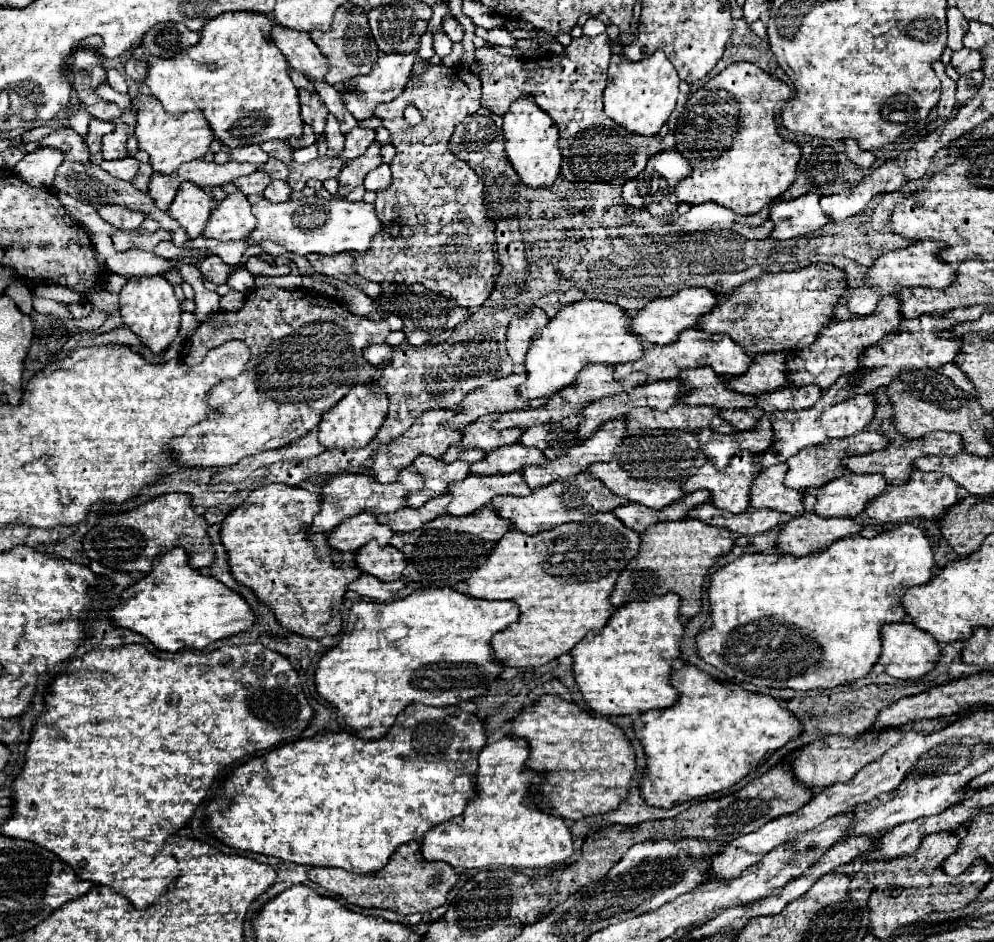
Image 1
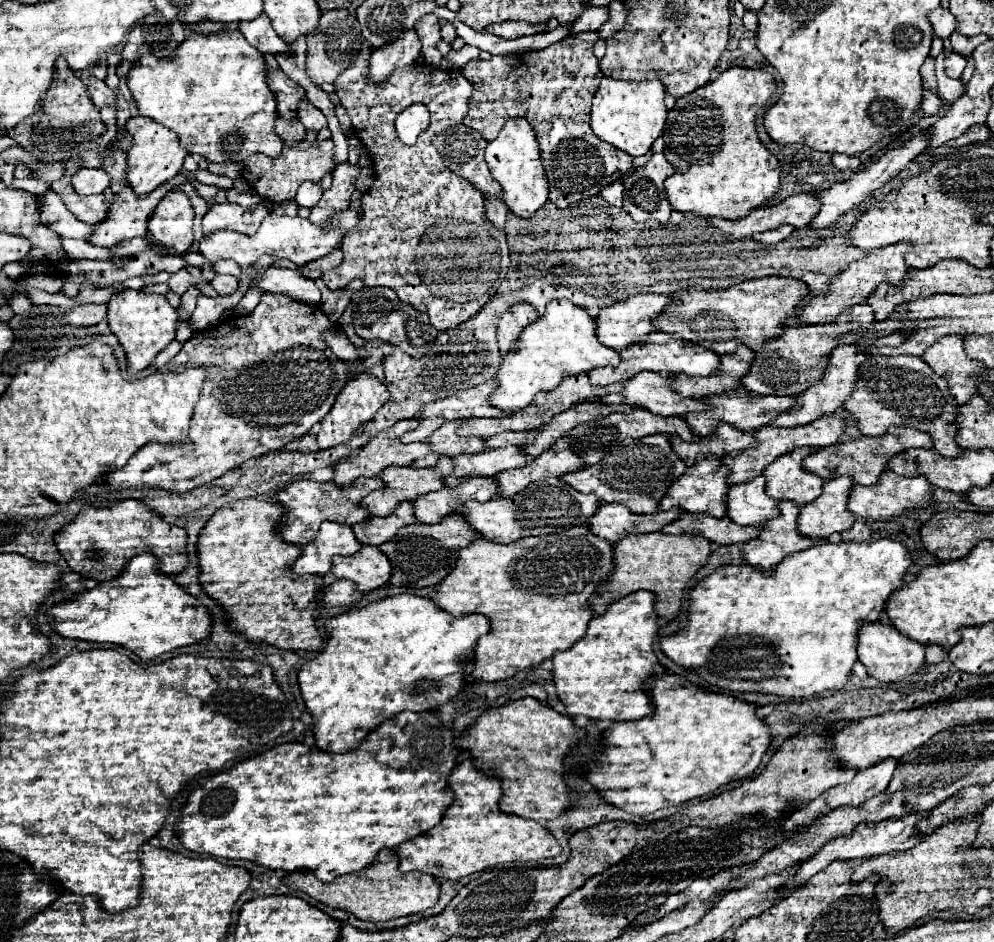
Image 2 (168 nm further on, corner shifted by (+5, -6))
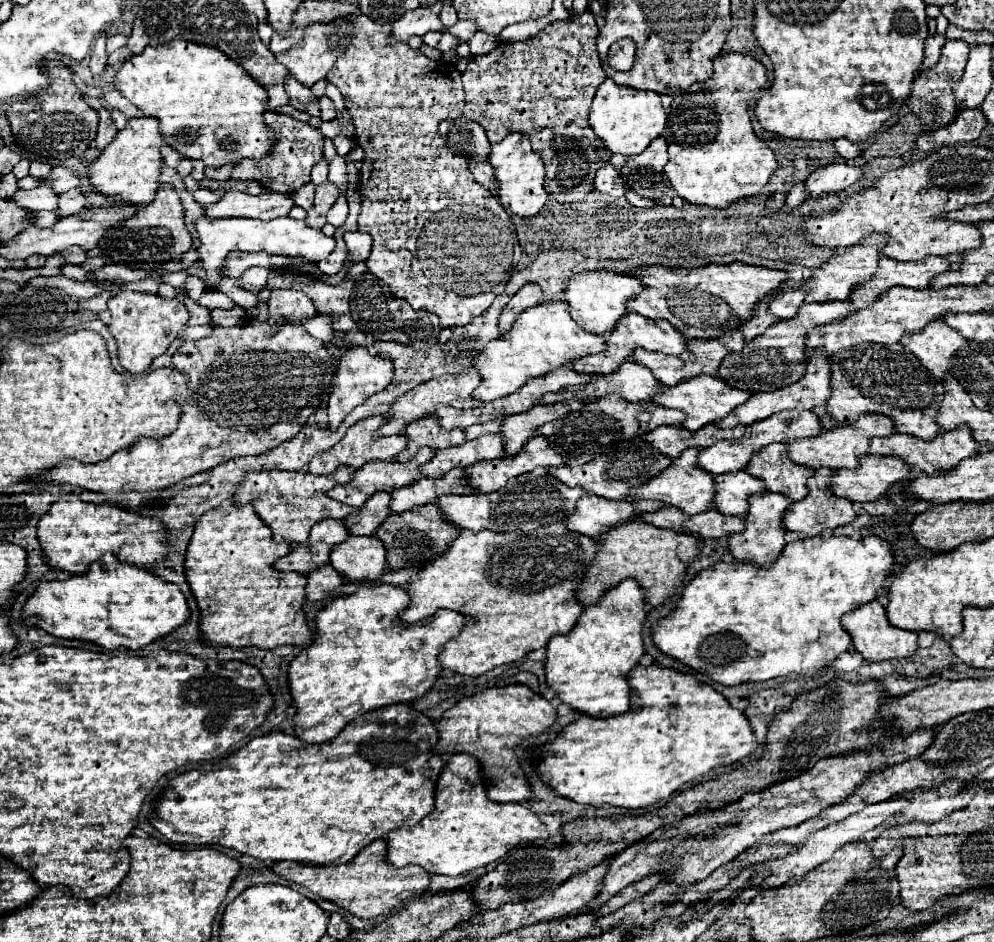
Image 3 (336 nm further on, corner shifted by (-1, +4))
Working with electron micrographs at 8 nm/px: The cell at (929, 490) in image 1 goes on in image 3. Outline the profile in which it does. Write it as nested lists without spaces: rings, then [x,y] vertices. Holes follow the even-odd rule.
[[[865,454],[863,458],[859,458],[859,468],[835,470],[833,478],[829,482],[829,490],[833,490],[835,496],[847,498],[851,502],[871,502],[871,500],[881,498],[889,490],[889,486],[893,486],[895,482],[899,482],[907,476],[909,476],[909,466],[903,460],[899,460],[895,456],[869,456],[869,454]]]

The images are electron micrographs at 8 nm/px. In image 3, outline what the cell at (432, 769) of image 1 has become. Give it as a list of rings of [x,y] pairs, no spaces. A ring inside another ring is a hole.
[[[393,704],[393,706],[383,706],[379,710],[367,712],[363,716],[357,716],[351,726],[347,726],[339,736],[335,736],[329,742],[323,744],[307,744],[299,740],[297,736],[289,736],[283,732],[271,732],[267,736],[253,738],[247,746],[237,750],[235,754],[223,758],[217,764],[199,764],[193,766],[195,770],[187,770],[179,774],[163,792],[163,796],[157,802],[155,816],[151,818],[151,824],[171,842],[175,844],[195,844],[195,846],[207,846],[207,844],[219,844],[225,848],[239,850],[241,854],[249,854],[259,860],[295,860],[301,864],[345,864],[349,862],[363,846],[371,844],[377,838],[385,838],[391,830],[401,828],[401,826],[415,826],[421,822],[431,810],[435,810],[435,782],[439,778],[439,772],[443,768],[443,760],[437,754],[431,754],[431,746],[437,742],[437,730],[435,722],[423,716],[421,712],[415,712],[407,704]]]

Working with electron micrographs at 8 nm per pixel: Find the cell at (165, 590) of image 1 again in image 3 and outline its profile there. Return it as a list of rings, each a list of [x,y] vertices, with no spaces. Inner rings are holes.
[[[105,554],[83,574],[39,584],[25,602],[21,616],[27,626],[37,626],[59,638],[93,642],[105,650],[139,650],[185,624],[189,608],[179,586]]]

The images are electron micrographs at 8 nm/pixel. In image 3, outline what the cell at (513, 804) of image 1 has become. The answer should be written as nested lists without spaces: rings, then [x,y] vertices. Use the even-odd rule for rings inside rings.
[[[469,754],[447,758],[435,784],[435,810],[415,826],[391,830],[387,834],[387,862],[403,868],[417,864],[429,874],[459,876],[473,868],[491,864],[521,842],[547,838],[545,824],[525,804],[499,804],[487,798],[479,762]]]

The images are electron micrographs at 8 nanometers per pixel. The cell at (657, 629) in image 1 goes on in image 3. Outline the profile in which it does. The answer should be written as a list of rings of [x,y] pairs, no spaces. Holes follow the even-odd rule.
[[[623,580],[619,586],[607,590],[601,602],[583,610],[571,634],[557,634],[547,642],[545,682],[563,704],[591,718],[615,716],[629,708],[631,688],[627,674],[645,654],[641,638],[645,624],[643,606],[643,588],[633,580]]]

